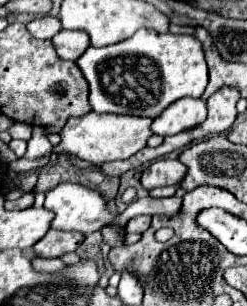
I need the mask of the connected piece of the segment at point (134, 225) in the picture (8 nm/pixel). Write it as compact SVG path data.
M143 215L143 217L133 217L129 223L127 223L127 233L145 233L151 225L151 217L149 215Z

